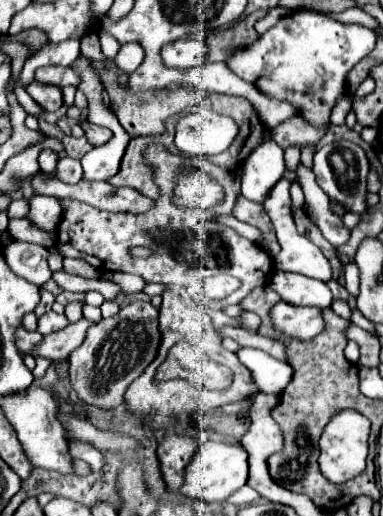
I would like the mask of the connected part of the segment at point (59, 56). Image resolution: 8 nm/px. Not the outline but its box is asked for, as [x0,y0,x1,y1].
[22,38,80,86]

